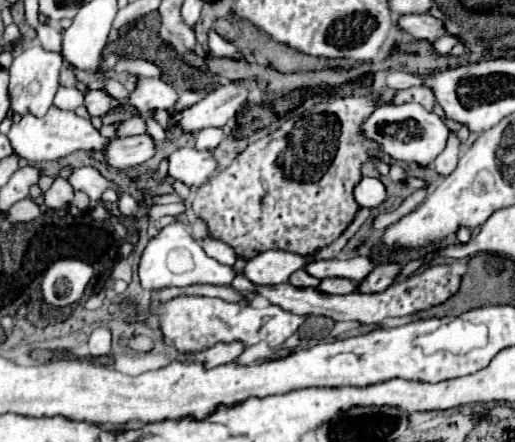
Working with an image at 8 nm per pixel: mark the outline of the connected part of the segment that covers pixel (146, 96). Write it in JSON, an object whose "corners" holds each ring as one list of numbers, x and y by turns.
{"corners":[[140,78,136,90,128,98,128,104,136,106,140,112,150,112,170,110,176,100,178,94,170,84,164,84,160,78]]}

